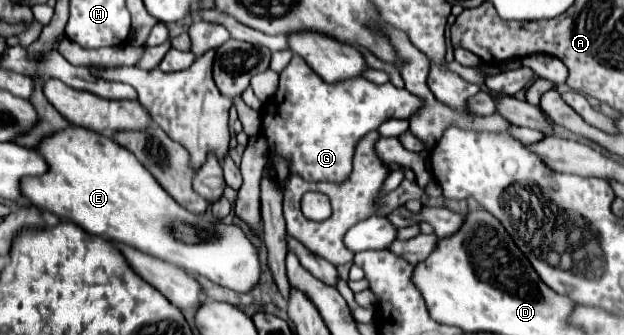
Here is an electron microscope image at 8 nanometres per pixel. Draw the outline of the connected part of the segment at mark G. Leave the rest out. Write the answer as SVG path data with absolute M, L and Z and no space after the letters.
M293 55L291 63L283 69L283 73L279 75L279 89L275 93L275 101L269 101L267 103L267 125L265 125L265 107L261 109L261 115L263 115L263 135L265 135L265 129L267 129L267 147L269 147L269 153L277 153L279 157L287 159L289 161L289 173L291 175L299 175L301 179L305 181L315 181L315 183L335 183L335 185L341 185L353 171L353 155L355 155L355 147L357 143L369 133L369 131L377 131L381 123L385 123L387 119L409 119L417 109L421 107L421 99L411 95L407 89L397 89L393 87L391 83L385 83L385 85L377 85L377 83L371 83L371 81L343 81L343 85L327 85L299 55Z

